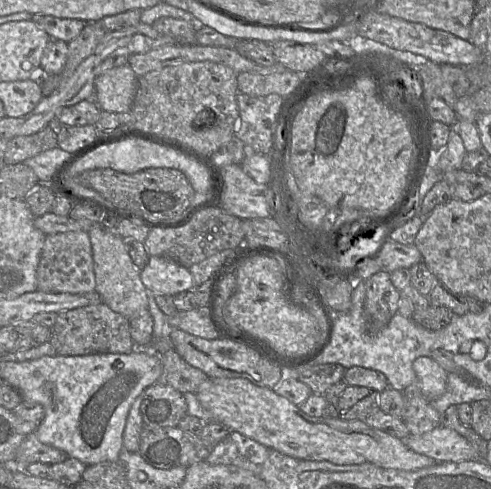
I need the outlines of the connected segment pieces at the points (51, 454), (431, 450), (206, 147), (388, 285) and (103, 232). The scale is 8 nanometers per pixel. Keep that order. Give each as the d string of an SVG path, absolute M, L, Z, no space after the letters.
M35 432L28 434L17 450L15 463L24 466L33 462L49 465L65 461L69 455L58 448L42 443Z
M439 425L421 435L409 435L405 444L412 451L438 462L462 462L475 459L472 445L455 430Z
M187 62L150 71L138 77L138 88L131 107L135 118L134 128L144 134L176 141L203 156L223 159L224 150L233 139L239 122L237 94L237 73L232 68L216 62Z
M385 270L365 280L364 323L369 335L377 335L398 312L401 292L395 288Z
M93 226L88 234L92 246L95 291L99 293L101 302L128 320L146 312L150 293L141 281L140 270L132 262L124 239L115 230L102 226Z

